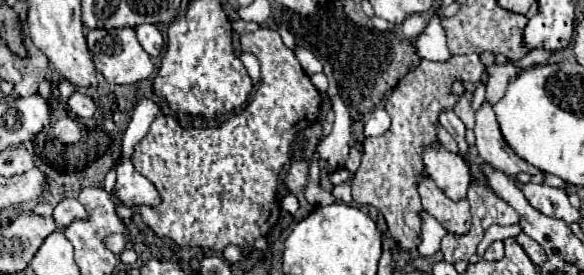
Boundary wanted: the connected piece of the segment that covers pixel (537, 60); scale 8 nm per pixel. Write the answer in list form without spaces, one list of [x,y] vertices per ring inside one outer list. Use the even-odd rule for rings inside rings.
[[[536,48],[536,50],[532,50],[526,58],[518,60],[518,62],[516,62],[516,66],[520,66],[520,68],[528,68],[528,66],[532,66],[532,64],[544,64],[544,62],[548,62],[548,60],[550,60],[550,56],[552,56],[552,54],[554,54],[552,50]]]

